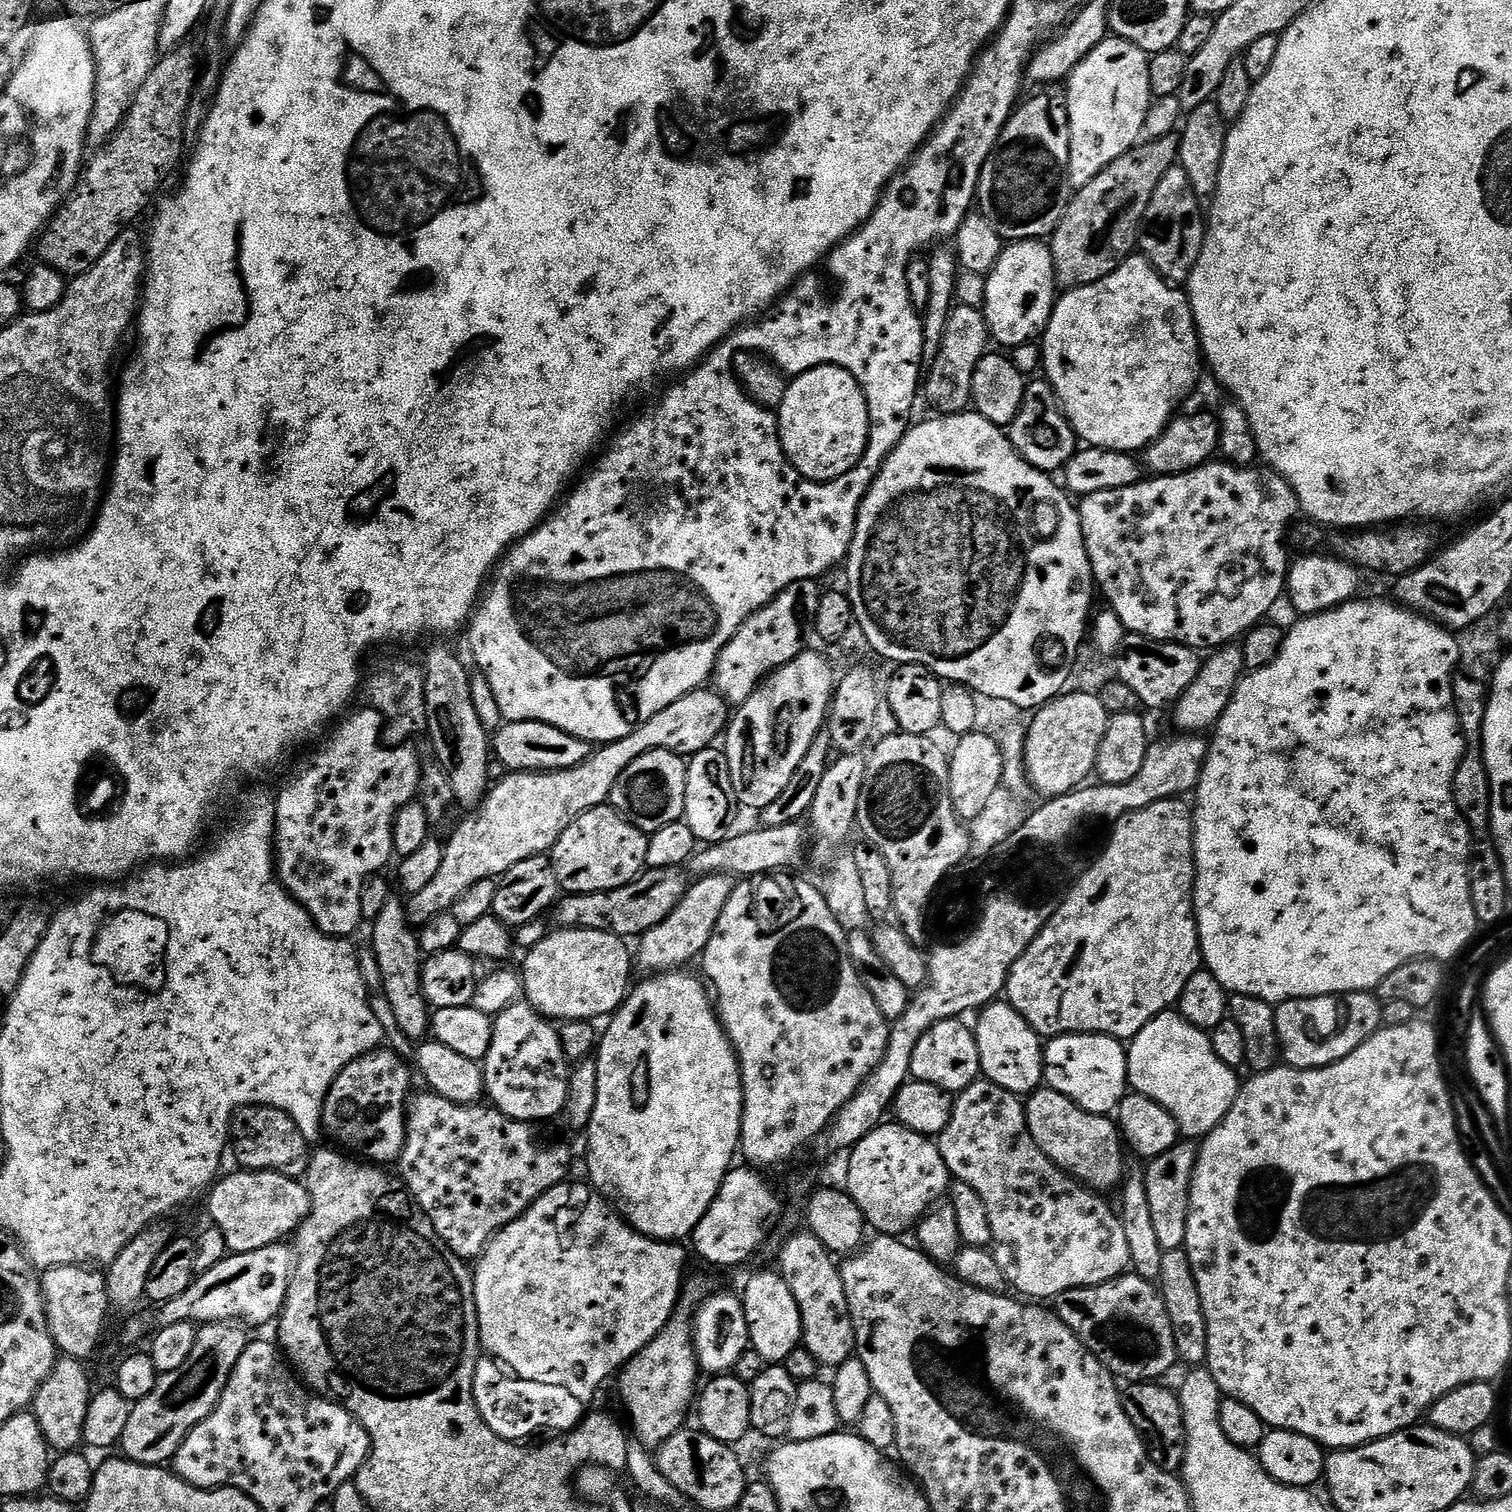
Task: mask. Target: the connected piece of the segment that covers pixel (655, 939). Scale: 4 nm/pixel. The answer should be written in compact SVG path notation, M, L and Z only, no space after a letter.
M711 873L701 877L700 882L692 885L684 898L664 916L658 925L652 927L640 940L637 963L648 972L669 971L684 966L688 960L697 959L708 945L718 918L737 886L737 879L731 873Z

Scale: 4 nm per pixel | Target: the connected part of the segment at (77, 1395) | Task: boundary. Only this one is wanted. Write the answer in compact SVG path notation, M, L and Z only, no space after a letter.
M57 1359L52 1372L42 1382L42 1386L36 1391L35 1400L30 1405L49 1449L72 1450L84 1439L86 1410L94 1395L94 1387L92 1388L91 1382L88 1381L88 1372L84 1367L79 1360Z

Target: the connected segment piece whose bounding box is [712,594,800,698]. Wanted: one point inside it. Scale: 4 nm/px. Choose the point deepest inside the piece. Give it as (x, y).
(762, 638)

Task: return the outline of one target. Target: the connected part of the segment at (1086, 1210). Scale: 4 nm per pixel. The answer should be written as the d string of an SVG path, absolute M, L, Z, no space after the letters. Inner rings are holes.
M977 1078L967 1085L959 1093L960 1096L957 1100L954 1100L954 1111L948 1117L948 1123L946 1125L947 1131L954 1132L960 1128L961 1132L954 1132L950 1136L948 1142L948 1152L946 1148L946 1168L950 1173L953 1172L956 1175L957 1181L963 1182L971 1186L978 1194L978 1198L982 1200L986 1208L986 1214L988 1215L988 1221L990 1222L990 1234L992 1239L990 1241L990 1251L992 1254L992 1261L998 1266L1001 1277L1005 1281L1008 1280L1017 1288L1015 1291L1024 1298L1040 1298L1036 1296L1049 1296L1049 1298L1055 1298L1060 1295L1061 1292L1070 1290L1071 1288L1078 1288L1085 1284L1091 1284L1097 1278L1108 1278L1113 1274L1119 1273L1120 1268L1124 1263L1129 1263L1130 1251L1128 1247L1127 1238L1125 1235L1118 1235L1118 1224L1115 1220L1112 1221L1112 1212L1108 1209L1108 1204L1103 1200L1103 1195L1097 1194L1093 1189L1083 1185L1079 1180L1076 1180L1073 1176L1068 1176L1058 1165L1050 1162L1041 1150L1028 1135L1026 1126L1022 1121L1020 1115L1019 1105L1016 1104L1017 1097L1011 1092L1007 1092L1004 1088L998 1087L996 1084L992 1084L991 1081L985 1078ZM967 1152L972 1152L972 1160L968 1160Z

